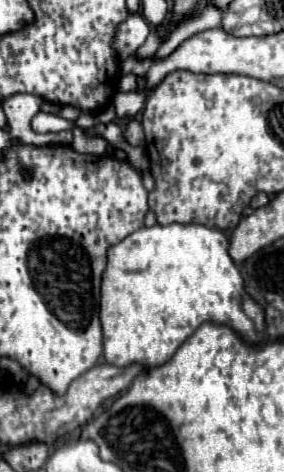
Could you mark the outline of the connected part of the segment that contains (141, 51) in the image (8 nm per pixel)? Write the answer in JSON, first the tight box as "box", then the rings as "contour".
{"box":[137,31,161,57],"contour":[[[153,31],[153,33],[147,37],[147,41],[137,49],[137,57],[149,57],[149,55],[153,55],[159,47],[161,47],[159,31]]]}

